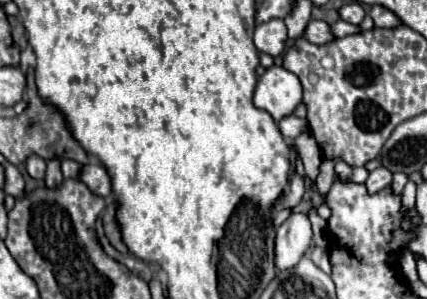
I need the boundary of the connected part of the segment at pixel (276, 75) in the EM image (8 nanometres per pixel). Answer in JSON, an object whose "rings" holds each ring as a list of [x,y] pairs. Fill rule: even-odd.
{"rings":[[[273,65],[259,77],[253,103],[275,121],[281,121],[301,103],[301,83],[291,71]]]}

